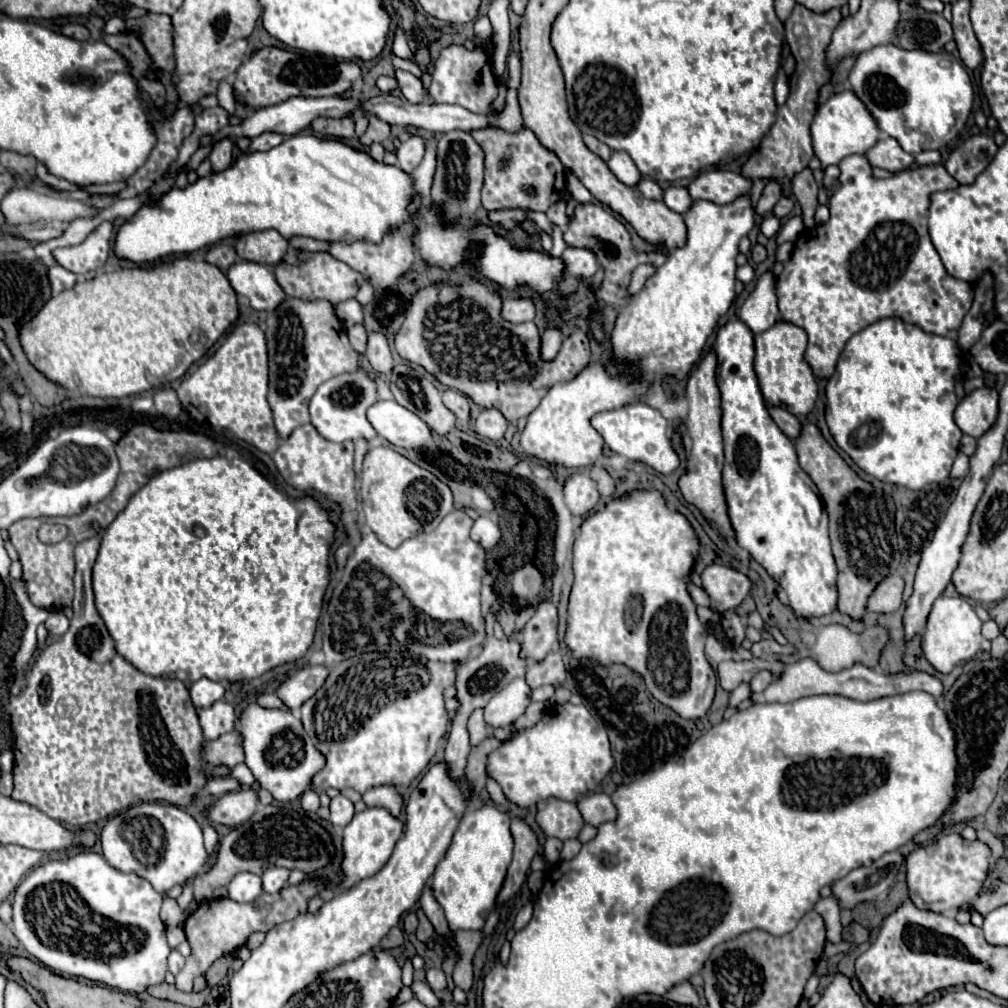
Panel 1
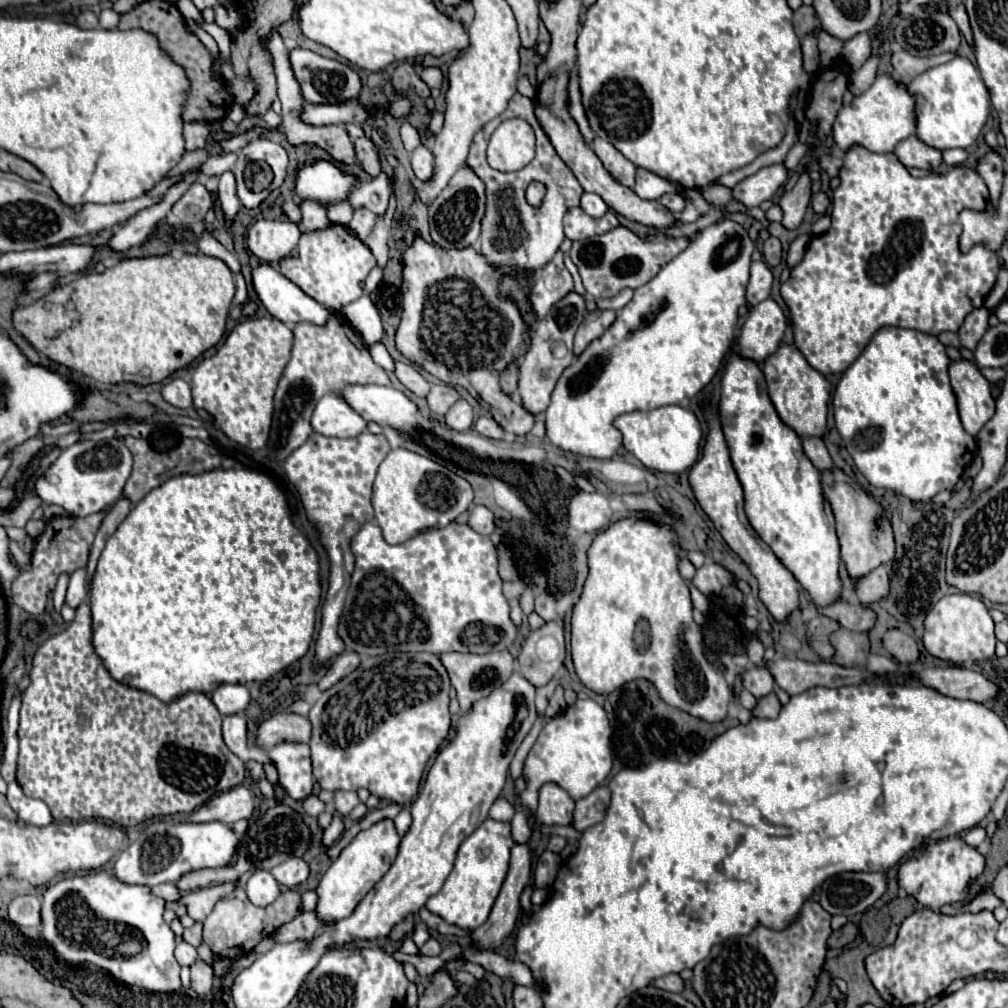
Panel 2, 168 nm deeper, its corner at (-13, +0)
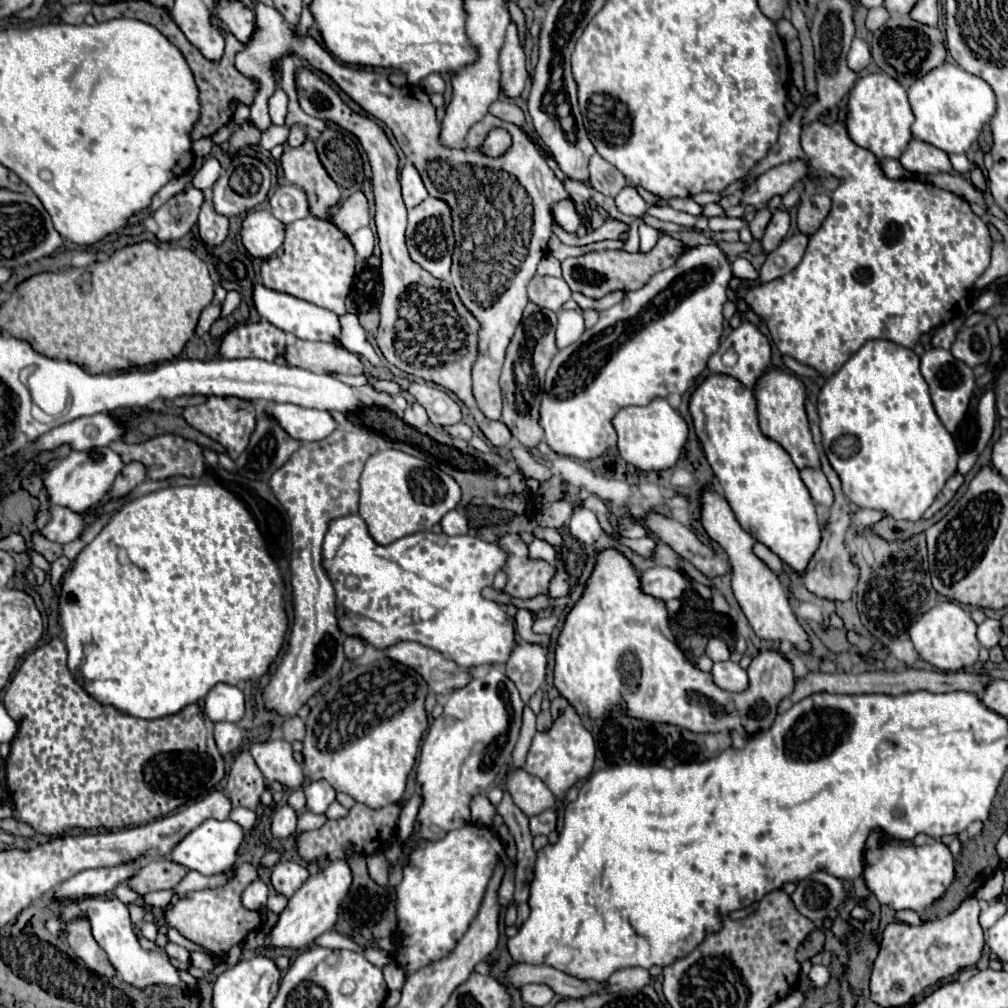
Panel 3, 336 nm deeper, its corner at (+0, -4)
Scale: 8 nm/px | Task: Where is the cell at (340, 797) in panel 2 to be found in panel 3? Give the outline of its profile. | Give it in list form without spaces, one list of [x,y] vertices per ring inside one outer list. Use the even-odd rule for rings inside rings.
[[[324,781],[308,783],[304,787],[304,793],[308,799],[308,811],[312,813],[326,813],[328,807],[336,801],[336,791],[332,789],[330,783],[324,783]]]

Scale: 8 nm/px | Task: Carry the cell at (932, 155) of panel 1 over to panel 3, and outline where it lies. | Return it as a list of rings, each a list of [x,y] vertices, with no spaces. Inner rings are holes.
[[[952,153],[952,155],[950,155],[950,163],[952,163],[954,171],[958,171],[958,173],[970,171],[970,161],[966,159],[966,155],[956,155],[956,153]]]

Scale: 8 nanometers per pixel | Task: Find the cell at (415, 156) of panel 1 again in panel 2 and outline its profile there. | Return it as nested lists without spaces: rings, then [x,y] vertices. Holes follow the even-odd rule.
[[[419,145],[411,153],[411,167],[419,181],[429,179],[429,175],[433,175],[433,153],[425,145]]]

